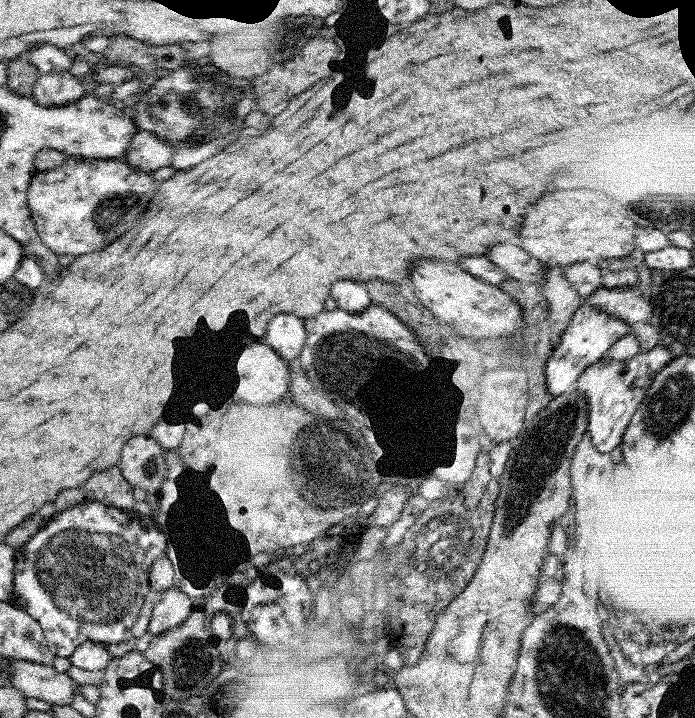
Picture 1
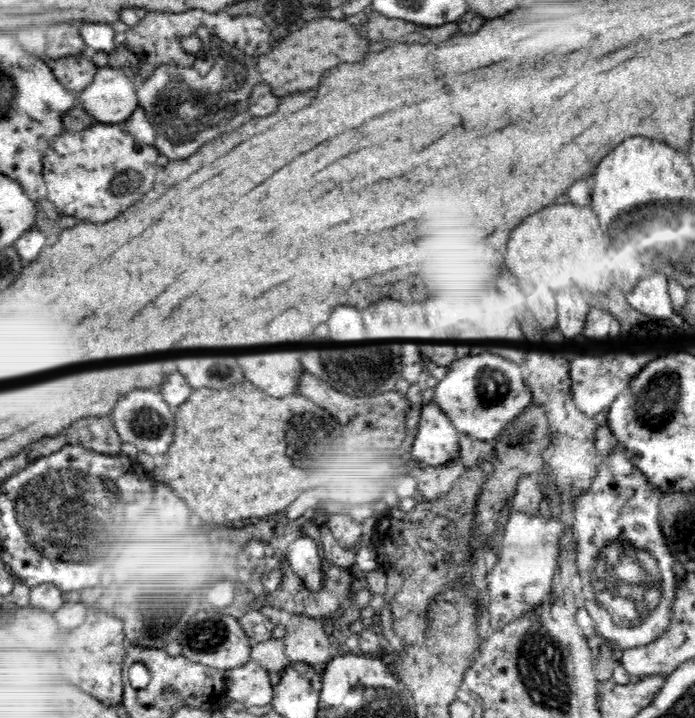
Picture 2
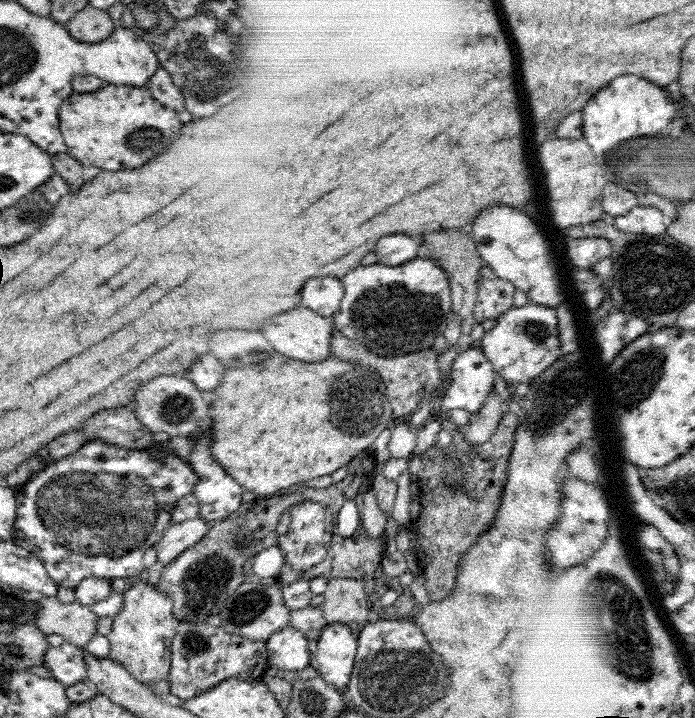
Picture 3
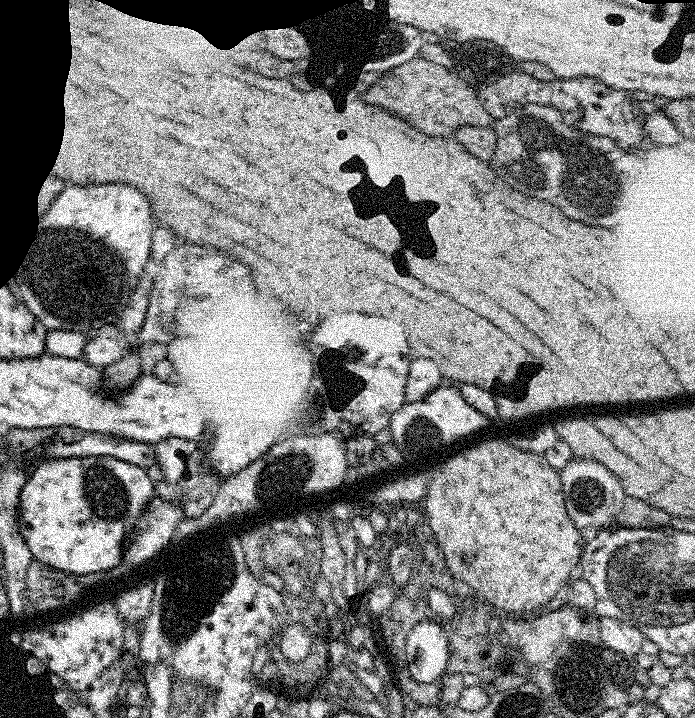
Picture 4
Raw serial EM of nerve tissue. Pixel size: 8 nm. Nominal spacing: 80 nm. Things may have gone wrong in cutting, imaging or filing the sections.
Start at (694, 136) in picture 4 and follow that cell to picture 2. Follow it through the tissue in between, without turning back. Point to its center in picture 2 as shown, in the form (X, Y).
(62, 41)

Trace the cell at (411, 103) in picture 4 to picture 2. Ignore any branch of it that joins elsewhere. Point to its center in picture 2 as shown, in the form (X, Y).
(296, 64)

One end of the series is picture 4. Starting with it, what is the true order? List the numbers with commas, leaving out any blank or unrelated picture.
4, 2, 3, 1

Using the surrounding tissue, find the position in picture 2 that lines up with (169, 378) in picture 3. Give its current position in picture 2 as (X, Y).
(137, 393)

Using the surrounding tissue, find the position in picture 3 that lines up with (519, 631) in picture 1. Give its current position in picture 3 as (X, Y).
(553, 575)

